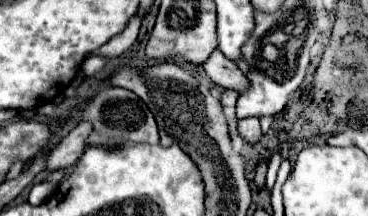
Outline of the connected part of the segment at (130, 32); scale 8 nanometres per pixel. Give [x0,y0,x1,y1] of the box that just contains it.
[99,16,141,52]

